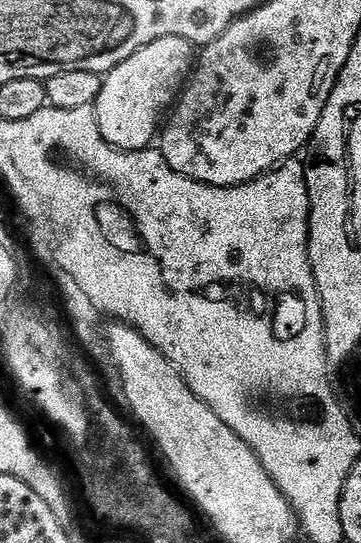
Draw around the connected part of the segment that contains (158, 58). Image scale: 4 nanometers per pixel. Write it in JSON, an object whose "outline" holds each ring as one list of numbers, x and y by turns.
{"outline":[[168,36,167,38,159,38,159,42,151,42,151,46,143,46,143,50,131,54,131,58,127,58,127,62,123,62,112,68,110,72,104,73,95,111,105,141,114,144,116,148,123,149,124,152,138,152,141,148,150,147,162,127,163,117,174,107,175,101,184,89,194,67,194,44,190,40]]}

